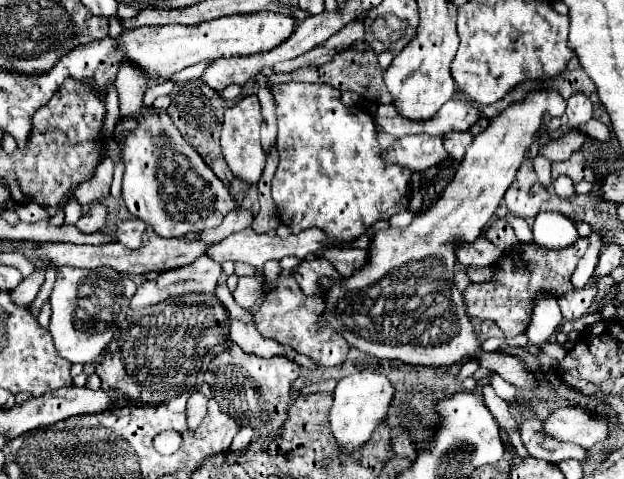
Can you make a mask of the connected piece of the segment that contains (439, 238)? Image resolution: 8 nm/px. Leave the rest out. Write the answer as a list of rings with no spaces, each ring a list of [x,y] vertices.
[[[537,89],[527,93],[523,101],[511,103],[503,113],[489,119],[489,125],[483,133],[479,133],[473,143],[467,147],[463,161],[457,167],[453,181],[445,187],[441,197],[437,197],[423,213],[403,231],[399,229],[385,229],[373,235],[369,247],[369,263],[357,271],[351,279],[337,279],[329,281],[323,279],[325,287],[325,303],[327,315],[323,321],[331,323],[335,331],[339,331],[351,347],[367,351],[379,359],[397,359],[409,365],[427,365],[427,367],[441,367],[453,365],[461,357],[475,357],[481,361],[483,367],[495,369],[507,383],[517,389],[537,389],[537,379],[527,371],[523,357],[517,353],[487,353],[481,349],[479,337],[475,327],[471,325],[469,317],[465,315],[465,303],[459,289],[453,283],[453,269],[455,269],[455,253],[453,247],[461,241],[475,241],[489,219],[495,215],[499,203],[503,201],[505,191],[515,179],[521,163],[525,161],[525,153],[535,143],[537,133],[543,129],[543,117],[549,113],[551,117],[561,117],[565,113],[567,101],[555,89]]]

